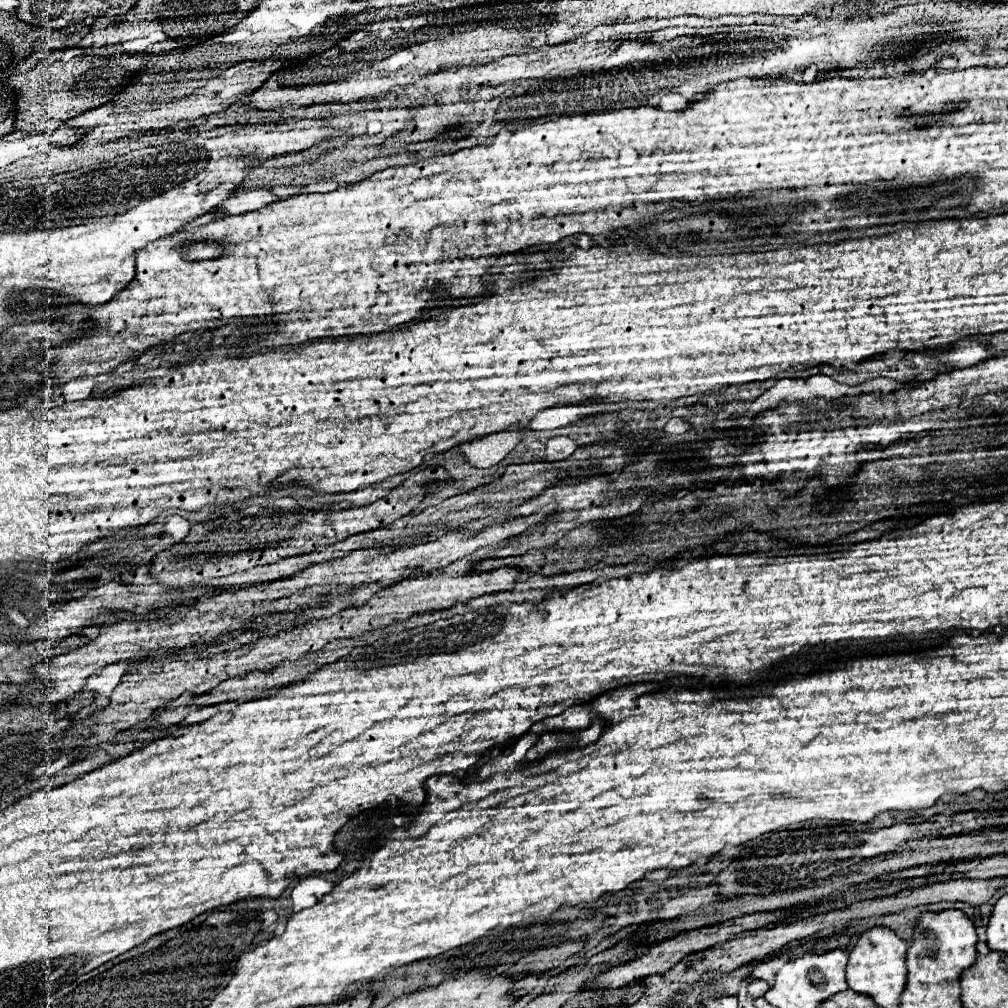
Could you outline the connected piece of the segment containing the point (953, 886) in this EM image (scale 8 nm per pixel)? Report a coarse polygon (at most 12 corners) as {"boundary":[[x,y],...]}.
{"boundary":[[946,880],[926,888],[926,902],[984,904],[998,880]]}

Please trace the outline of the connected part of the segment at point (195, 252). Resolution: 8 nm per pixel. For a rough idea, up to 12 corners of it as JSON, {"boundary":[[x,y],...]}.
{"boundary":[[194,244],[188,258],[208,260],[222,254],[222,248],[208,244]]}

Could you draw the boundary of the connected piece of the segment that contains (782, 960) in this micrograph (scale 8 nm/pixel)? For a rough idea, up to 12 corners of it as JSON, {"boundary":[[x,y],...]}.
{"boundary":[[798,945],[756,967],[752,980],[764,980],[771,988],[780,968],[796,958]]}

